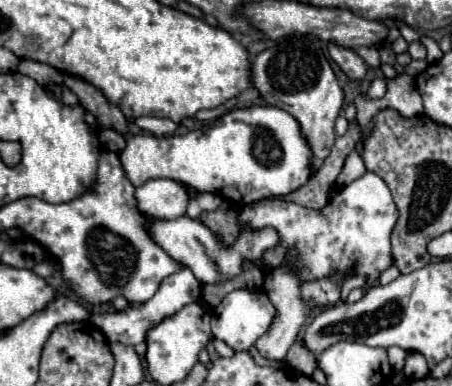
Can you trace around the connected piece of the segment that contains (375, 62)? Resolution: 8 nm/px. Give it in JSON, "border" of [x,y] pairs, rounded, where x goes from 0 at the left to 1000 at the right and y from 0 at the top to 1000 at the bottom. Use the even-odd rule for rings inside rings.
{"border":[[[790,122],[785,137],[816,168],[816,174],[838,174],[838,137],[830,122]]]}

